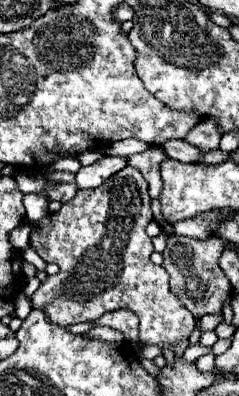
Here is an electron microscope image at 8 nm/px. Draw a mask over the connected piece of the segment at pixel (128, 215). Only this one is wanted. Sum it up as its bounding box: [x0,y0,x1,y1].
[30,168,196,350]

